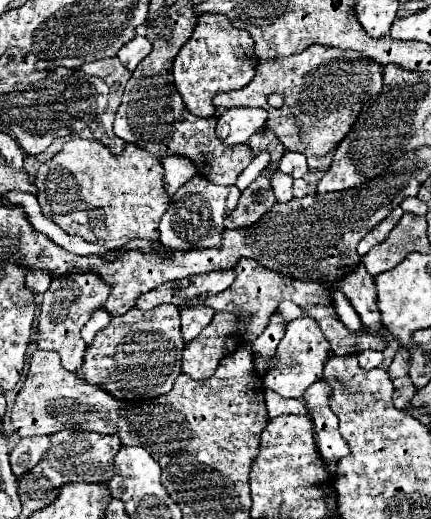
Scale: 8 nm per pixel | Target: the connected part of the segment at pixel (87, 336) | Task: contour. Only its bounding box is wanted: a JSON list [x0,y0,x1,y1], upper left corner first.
[82,309,110,345]

